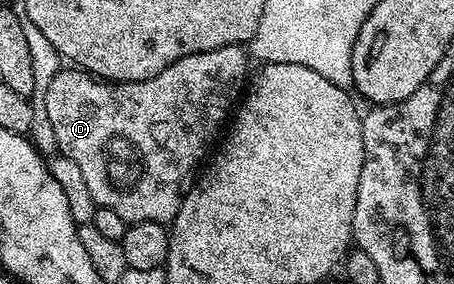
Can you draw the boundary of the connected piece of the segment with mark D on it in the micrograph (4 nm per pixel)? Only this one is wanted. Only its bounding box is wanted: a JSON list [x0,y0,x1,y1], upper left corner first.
[45,45,249,224]

